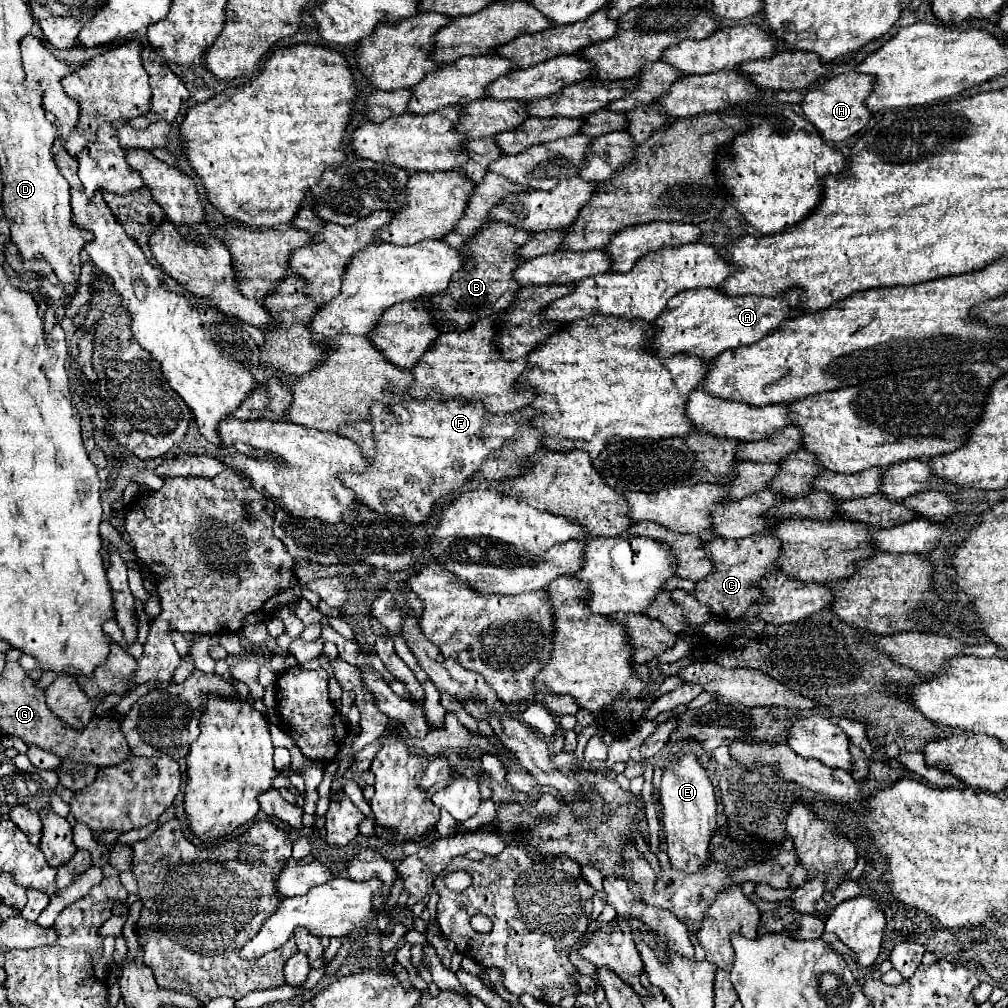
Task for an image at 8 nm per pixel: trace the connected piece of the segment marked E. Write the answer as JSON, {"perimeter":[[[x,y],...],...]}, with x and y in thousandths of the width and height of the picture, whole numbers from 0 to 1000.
{"perimeter":[[[681,747],[677,753],[671,753],[669,761],[663,761],[657,771],[655,779],[655,797],[659,801],[659,826],[661,826],[661,846],[665,850],[665,856],[669,862],[679,866],[692,866],[698,864],[704,858],[704,832],[710,826],[710,793],[708,793],[708,781],[698,765],[698,761],[692,757],[690,749]]]}

